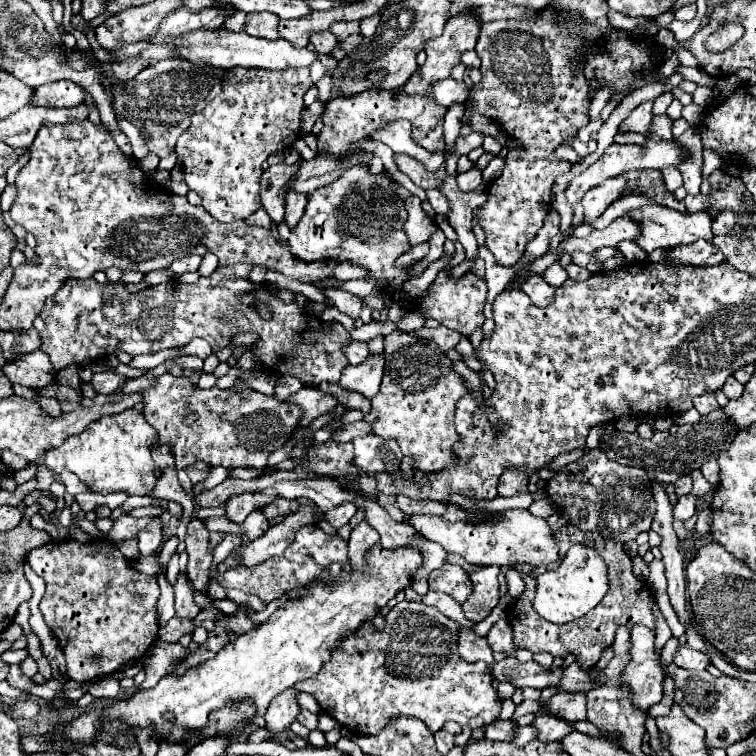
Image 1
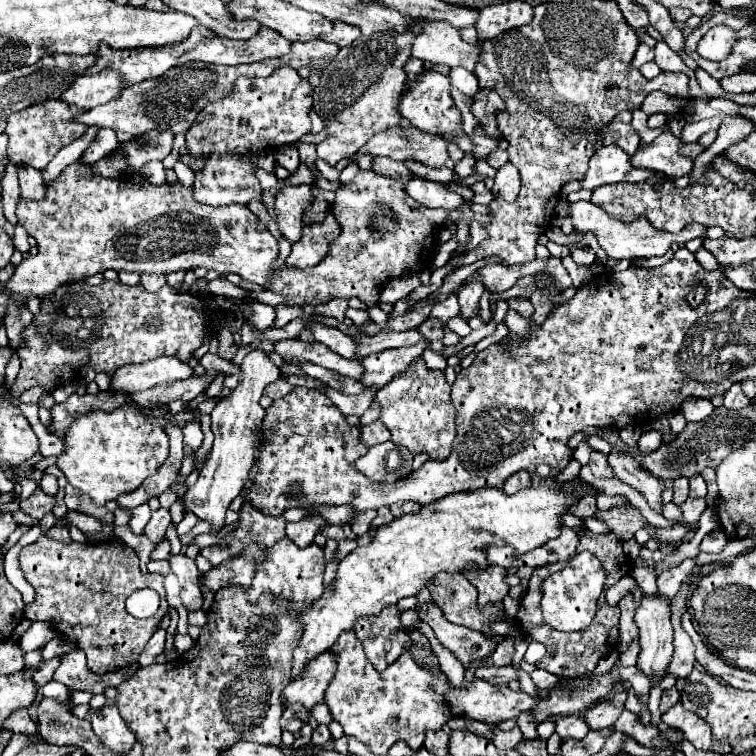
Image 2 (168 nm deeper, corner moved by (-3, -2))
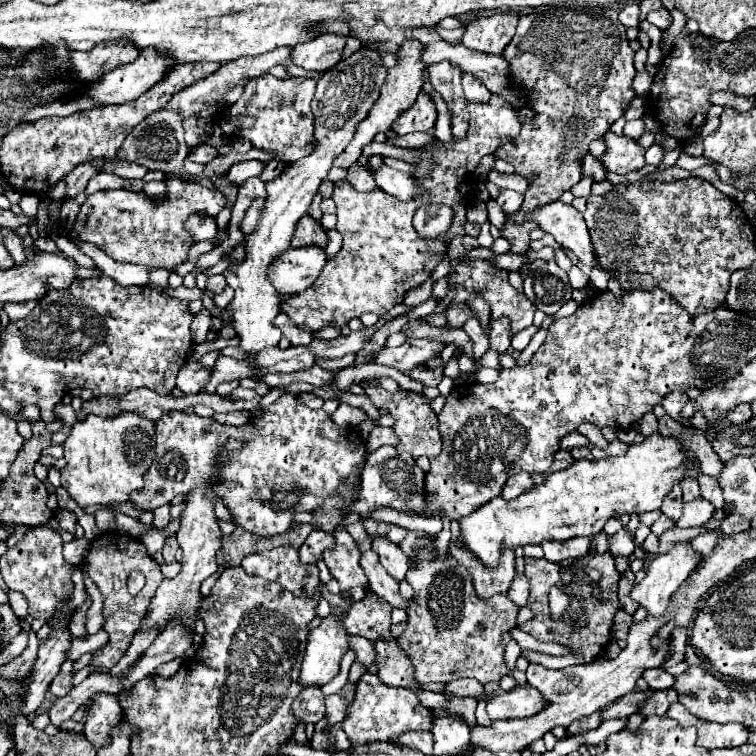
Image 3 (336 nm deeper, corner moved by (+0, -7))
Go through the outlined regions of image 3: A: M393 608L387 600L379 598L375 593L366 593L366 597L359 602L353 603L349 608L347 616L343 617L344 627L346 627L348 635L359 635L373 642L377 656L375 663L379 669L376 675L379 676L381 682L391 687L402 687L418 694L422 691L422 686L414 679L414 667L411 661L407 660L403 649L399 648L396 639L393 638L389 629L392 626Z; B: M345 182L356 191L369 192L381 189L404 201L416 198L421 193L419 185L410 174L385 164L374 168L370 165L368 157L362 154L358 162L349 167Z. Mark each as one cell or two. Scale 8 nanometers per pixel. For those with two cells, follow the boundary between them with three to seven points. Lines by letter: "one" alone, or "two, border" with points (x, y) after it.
A: one
B: two, border (358, 162), (370, 172), (378, 188)

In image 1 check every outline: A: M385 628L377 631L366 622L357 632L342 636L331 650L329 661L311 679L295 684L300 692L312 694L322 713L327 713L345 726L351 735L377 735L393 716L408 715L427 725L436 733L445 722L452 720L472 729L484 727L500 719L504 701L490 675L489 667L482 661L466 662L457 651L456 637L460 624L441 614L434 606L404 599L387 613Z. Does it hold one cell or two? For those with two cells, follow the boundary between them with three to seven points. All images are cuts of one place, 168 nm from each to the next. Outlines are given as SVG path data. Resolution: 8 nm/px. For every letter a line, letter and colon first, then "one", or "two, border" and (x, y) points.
A: one

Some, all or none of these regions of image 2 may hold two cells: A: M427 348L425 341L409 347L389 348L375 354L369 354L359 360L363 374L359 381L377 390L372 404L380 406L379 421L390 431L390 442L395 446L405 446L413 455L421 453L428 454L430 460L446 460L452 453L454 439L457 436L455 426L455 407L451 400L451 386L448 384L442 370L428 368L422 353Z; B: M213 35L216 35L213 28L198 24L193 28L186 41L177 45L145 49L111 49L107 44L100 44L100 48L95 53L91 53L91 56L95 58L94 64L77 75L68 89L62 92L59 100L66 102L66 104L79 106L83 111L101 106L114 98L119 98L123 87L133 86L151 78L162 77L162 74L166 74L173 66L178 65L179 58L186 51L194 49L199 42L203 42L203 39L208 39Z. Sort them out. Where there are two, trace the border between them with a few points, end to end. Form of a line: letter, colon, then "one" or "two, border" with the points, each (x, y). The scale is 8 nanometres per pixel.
A: two, border (420, 357), (418, 356), (400, 373), (394, 375), (377, 390)
B: two, border (80, 74), (97, 73), (103, 69), (111, 69), (120, 77), (119, 81), (122, 87)

